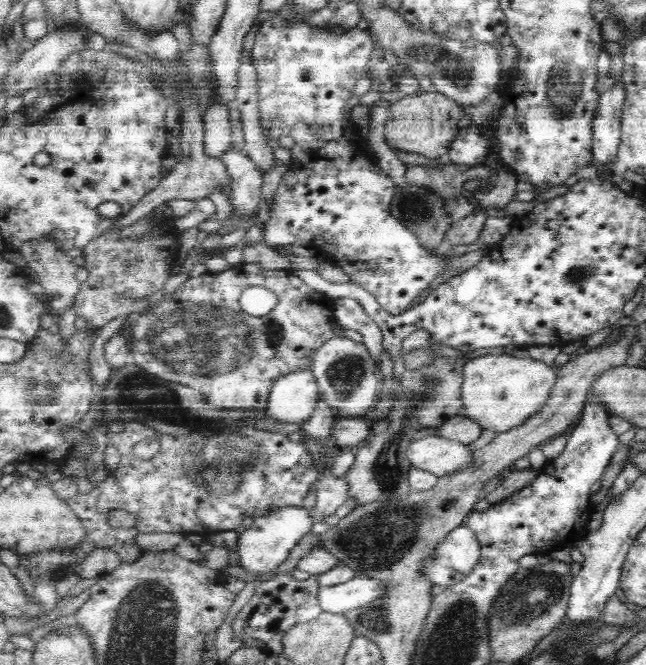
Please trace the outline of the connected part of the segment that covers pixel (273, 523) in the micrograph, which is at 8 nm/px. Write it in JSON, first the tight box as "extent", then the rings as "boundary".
{"extent":[236,504,316,575],"boundary":[[[283,504],[267,510],[253,519],[252,524],[238,535],[236,549],[240,556],[239,564],[256,575],[272,570],[290,554],[290,550],[308,534],[316,519],[303,505]]]}

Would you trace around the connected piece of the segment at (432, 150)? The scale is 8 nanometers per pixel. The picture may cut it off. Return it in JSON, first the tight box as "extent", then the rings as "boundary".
{"extent":[384,89,464,158],"boundary":[[[430,89],[424,93],[404,96],[404,98],[386,104],[388,110],[384,126],[384,140],[390,148],[416,152],[428,158],[445,158],[452,141],[462,132],[458,126],[464,115],[455,102],[445,94]]]}

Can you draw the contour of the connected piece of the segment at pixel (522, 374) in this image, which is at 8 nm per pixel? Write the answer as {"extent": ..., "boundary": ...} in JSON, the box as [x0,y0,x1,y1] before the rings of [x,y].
{"extent":[463,353,556,432],"boundary":[[[509,353],[478,356],[464,368],[463,413],[482,429],[506,432],[539,414],[550,398],[556,380],[554,366],[528,355],[524,358]]]}

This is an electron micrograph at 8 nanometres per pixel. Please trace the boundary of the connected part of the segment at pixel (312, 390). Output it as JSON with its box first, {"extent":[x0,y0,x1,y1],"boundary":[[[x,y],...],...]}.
{"extent":[265,369,318,425],"boundary":[[[311,369],[296,370],[272,382],[265,410],[272,418],[301,425],[310,416],[317,396],[318,386]]]}

